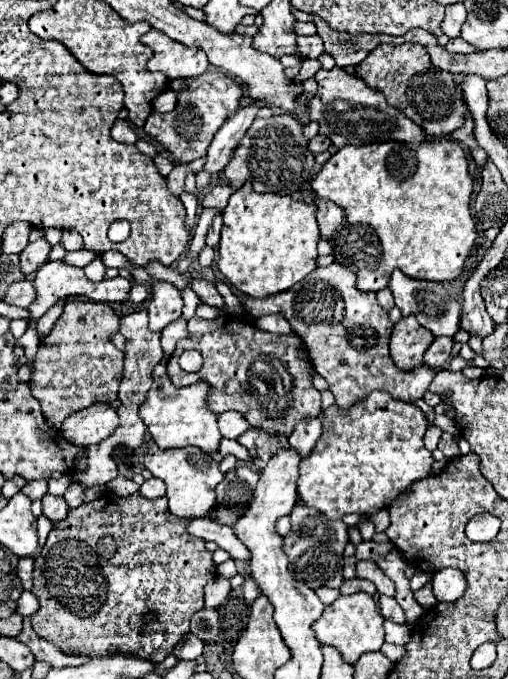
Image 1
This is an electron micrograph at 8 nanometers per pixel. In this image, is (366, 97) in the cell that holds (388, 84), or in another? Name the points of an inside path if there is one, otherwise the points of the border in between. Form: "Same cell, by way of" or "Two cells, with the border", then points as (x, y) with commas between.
Two cells, with the border (357, 74), (366, 85), (380, 91), (390, 105), (402, 111), (406, 117), (412, 119), (421, 128), (424, 128), (430, 139)

